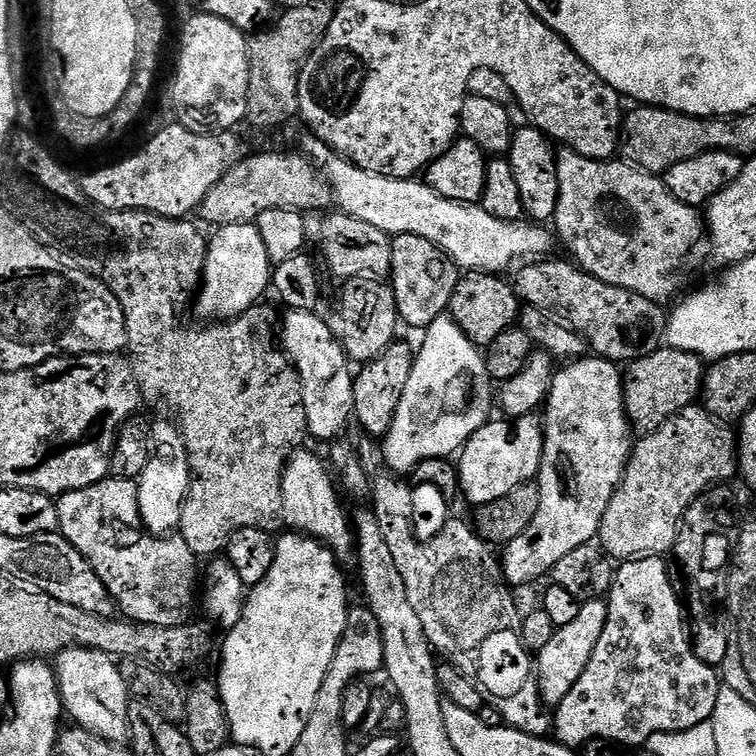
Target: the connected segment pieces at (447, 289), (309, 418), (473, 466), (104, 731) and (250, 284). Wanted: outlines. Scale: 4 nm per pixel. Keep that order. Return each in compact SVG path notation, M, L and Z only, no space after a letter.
M414 234L392 237L390 283L396 299L396 315L410 327L427 330L448 312L454 286L458 286L461 275L461 269L434 242L426 242L426 238Z
M288 310L283 313L284 329L278 335L282 351L302 382L302 402L306 406L306 432L316 440L331 442L341 437L355 415L353 369L341 339L315 311Z
M533 414L499 419L492 418L487 424L481 424L458 452L459 495L465 496L472 506L498 502L498 498L506 498L510 490L535 481L540 474L544 449L541 417Z
M67 648L55 657L54 667L67 719L72 719L75 727L85 728L107 744L127 745L132 738L128 713L130 693L120 673L119 663L105 652Z
M255 223L231 224L225 228L216 228L213 233L213 236L210 236L210 239L208 240L208 257L206 258L206 266L204 267L204 279L198 289L198 299L194 304L194 312L197 312L197 314L200 315L202 319L204 319L201 321L204 322L227 322L230 320L236 320L239 318L239 316L242 315L243 312L249 312L251 308L257 307L257 305L263 301L260 299L263 298L264 291L269 291L272 282L274 265L271 258L269 258L266 254L266 246L262 242L262 234L258 234Z

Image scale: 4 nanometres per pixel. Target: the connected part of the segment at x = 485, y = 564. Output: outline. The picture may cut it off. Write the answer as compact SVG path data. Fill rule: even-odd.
M364 436L363 439L357 441L357 448L359 450L359 456L362 458L363 468L366 470L371 488L370 500L373 500L372 509L375 517L378 518L378 526L381 527L382 535L385 536L386 546L389 547L390 554L393 555L394 563L397 565L398 574L402 577L402 582L405 583L406 594L410 597L410 606L414 606L414 614L418 614L418 618L422 622L422 626L426 630L429 640L432 641L432 647L447 663L452 664L462 674L466 674L466 678L470 678L470 682L474 682L478 686L478 690L482 694L485 705L492 707L494 710L498 710L502 714L505 725L509 728L517 728L520 732L525 732L531 736L547 737L549 733L553 731L554 720L550 715L549 709L546 707L543 700L540 699L540 687L536 681L536 674L534 671L534 656L533 653L526 650L526 646L522 642L520 637L520 619L522 616L521 609L516 609L516 604L512 601L513 593L510 591L509 585L506 583L503 569L499 559L490 552L491 547L487 544L487 541L481 539L479 533L468 523L468 525L456 518L456 516L449 517L447 524L445 524L443 530L428 543L422 543L415 537L412 529L412 488L401 480L399 475L388 469L384 462L384 452L381 445L374 441L371 437Z

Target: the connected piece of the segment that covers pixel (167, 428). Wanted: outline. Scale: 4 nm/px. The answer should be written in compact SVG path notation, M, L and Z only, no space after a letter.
M157 419L152 425L152 457L146 462L146 470L142 470L138 481L140 523L151 535L167 536L179 529L184 499L188 497L188 483L191 481L188 451L179 427Z

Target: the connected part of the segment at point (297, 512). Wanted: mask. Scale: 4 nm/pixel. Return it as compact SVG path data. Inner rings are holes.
M296 451L284 467L281 521L290 527L287 529L301 535L311 536L312 539L325 544L336 555L337 561L351 561L354 556L354 528L350 523L350 516L347 516L340 508L332 508L332 504L342 500L338 485L329 465L308 451Z

